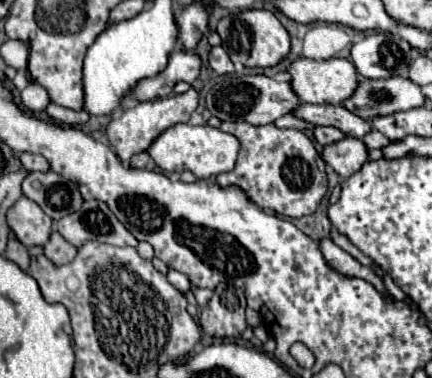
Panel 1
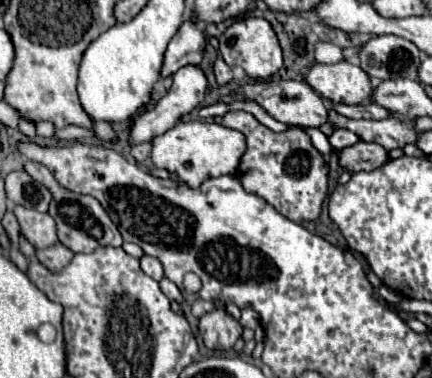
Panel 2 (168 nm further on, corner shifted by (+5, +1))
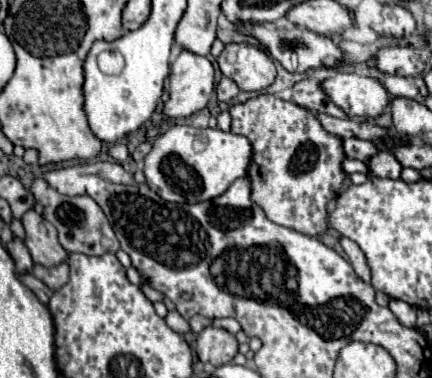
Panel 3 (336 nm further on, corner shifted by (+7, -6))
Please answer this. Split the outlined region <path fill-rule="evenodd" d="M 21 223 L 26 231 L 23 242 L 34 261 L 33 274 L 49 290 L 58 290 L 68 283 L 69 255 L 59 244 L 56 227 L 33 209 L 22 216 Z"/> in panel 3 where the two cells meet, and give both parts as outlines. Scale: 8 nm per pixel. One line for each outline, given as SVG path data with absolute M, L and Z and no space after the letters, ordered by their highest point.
M33 209L26 212L21 223L26 231L23 242L30 251L34 263L50 267L67 261L69 255L59 244L56 227L39 212Z
M67 261L50 267L34 263L32 272L39 280L42 280L42 282L48 286L49 290L53 291L67 284L69 279L69 265Z

